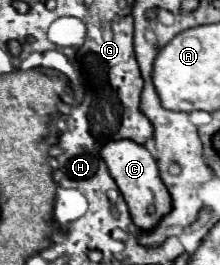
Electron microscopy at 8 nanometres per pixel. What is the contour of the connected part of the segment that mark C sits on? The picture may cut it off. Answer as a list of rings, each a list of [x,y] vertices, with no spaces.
[[[109,140],[101,148],[101,158],[105,160],[113,180],[117,182],[117,186],[129,206],[129,212],[131,212],[135,226],[139,226],[143,230],[157,226],[161,216],[171,210],[171,196],[159,178],[157,162],[149,154],[149,150],[143,144],[137,144],[133,140]]]

